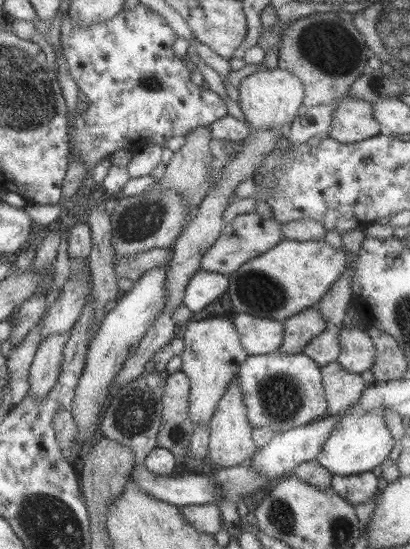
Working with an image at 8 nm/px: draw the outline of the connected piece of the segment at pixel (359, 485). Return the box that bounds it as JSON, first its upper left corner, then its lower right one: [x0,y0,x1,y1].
[330,471,377,507]

